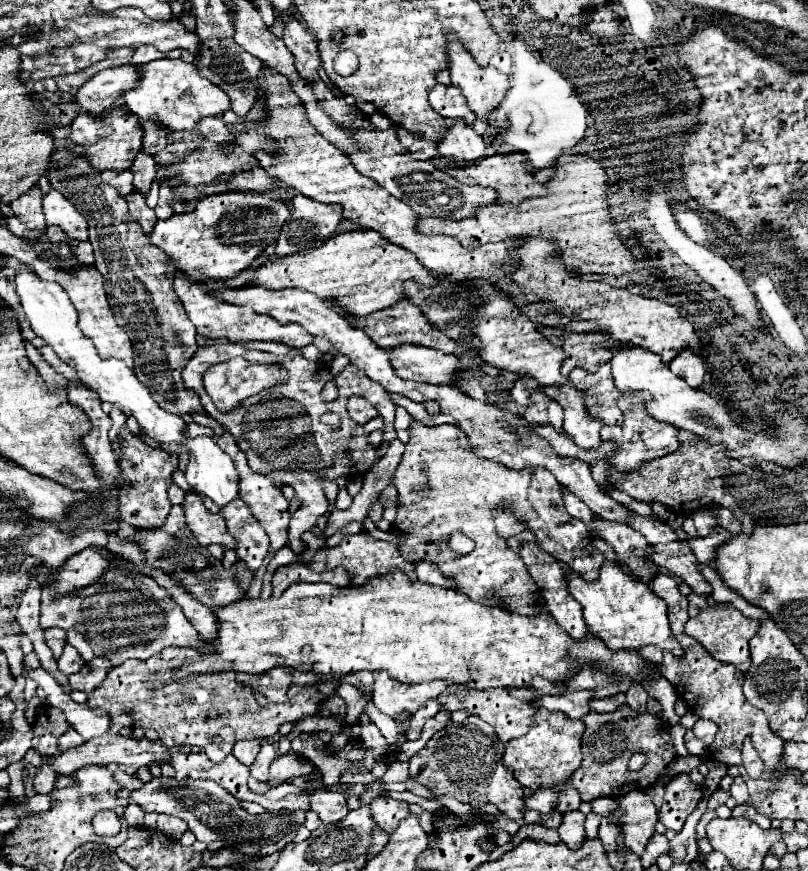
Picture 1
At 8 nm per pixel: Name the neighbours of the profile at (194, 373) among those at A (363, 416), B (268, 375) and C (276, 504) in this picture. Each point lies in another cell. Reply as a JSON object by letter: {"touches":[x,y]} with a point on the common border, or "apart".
{"A":{"touches":[367,400]},"B":{"touches":[247,360]},"C":{"touches":[244,453]}}

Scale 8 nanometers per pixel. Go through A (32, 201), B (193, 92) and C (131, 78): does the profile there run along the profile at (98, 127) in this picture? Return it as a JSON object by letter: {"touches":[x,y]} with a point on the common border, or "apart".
{"A":"apart","B":{"touches":[134,114]},"C":{"touches":[96,114]}}

